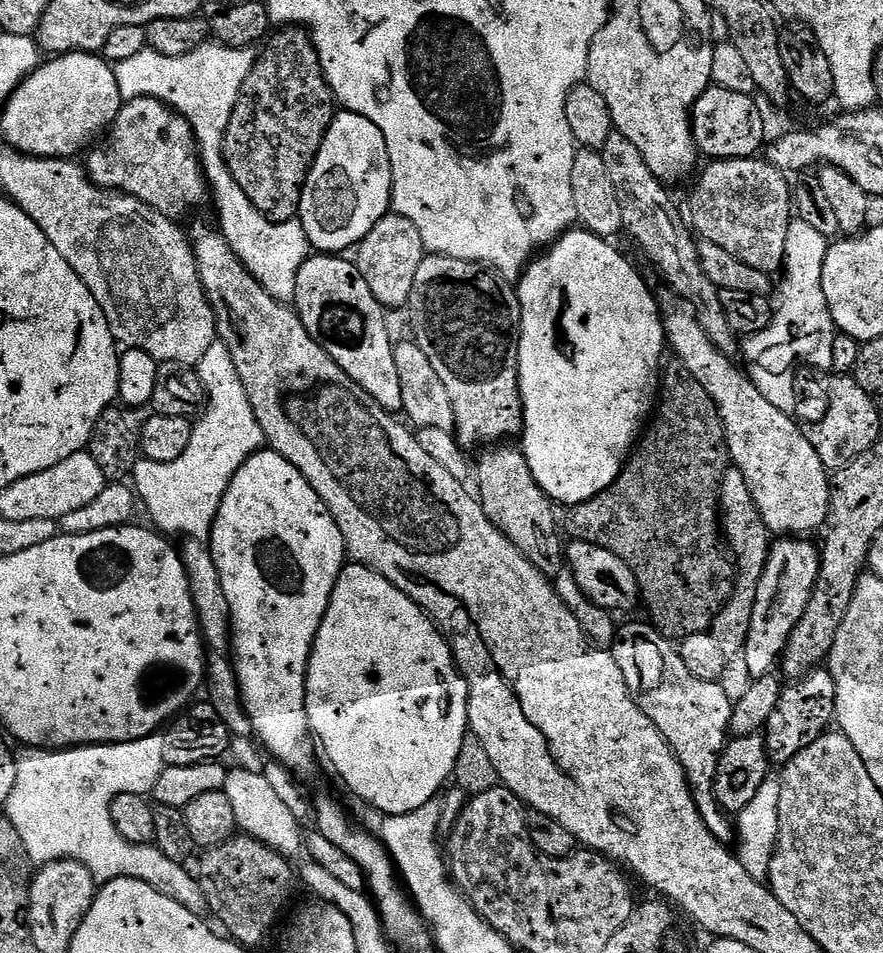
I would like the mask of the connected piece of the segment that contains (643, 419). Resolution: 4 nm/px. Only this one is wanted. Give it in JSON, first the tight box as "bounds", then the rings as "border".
{"bounds":[518,230,666,506],"border":[[[569,230],[551,245],[543,254],[537,255],[535,259],[529,263],[528,267],[523,269],[522,275],[518,281],[518,299],[520,302],[520,349],[518,350],[518,378],[520,379],[520,397],[522,398],[522,406],[524,407],[524,431],[522,433],[522,451],[526,462],[530,466],[530,474],[534,474],[534,478],[538,482],[538,486],[547,495],[548,499],[555,502],[557,505],[568,504],[567,506],[575,506],[584,504],[588,500],[592,500],[602,490],[606,490],[613,482],[620,477],[620,472],[633,451],[634,445],[637,443],[638,437],[645,431],[646,425],[649,423],[650,417],[654,412],[654,405],[658,400],[658,389],[662,383],[662,367],[660,368],[660,359],[663,358],[664,352],[666,356],[666,341],[664,339],[664,321],[662,313],[658,305],[657,299],[648,290],[647,284],[638,273],[632,269],[632,264],[619,252],[616,248],[611,248],[607,239],[595,236],[593,232],[586,232],[583,230]]]}

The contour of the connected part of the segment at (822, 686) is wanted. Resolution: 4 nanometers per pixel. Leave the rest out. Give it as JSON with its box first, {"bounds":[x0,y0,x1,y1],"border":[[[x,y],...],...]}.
{"bounds":[762,666,835,761],"border":[[[821,666],[815,672],[809,672],[801,680],[789,683],[781,691],[778,706],[774,714],[770,714],[762,730],[764,745],[773,757],[781,756],[781,761],[790,761],[798,754],[802,754],[806,746],[818,742],[818,738],[829,731],[835,714],[834,680],[827,667]]]}

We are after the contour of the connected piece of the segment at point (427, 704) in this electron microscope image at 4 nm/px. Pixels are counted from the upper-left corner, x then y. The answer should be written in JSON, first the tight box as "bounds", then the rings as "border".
{"bounds":[306,563,466,817],"border":[[[349,563],[334,586],[328,609],[316,635],[316,641],[312,643],[312,656],[308,659],[308,681],[306,682],[308,727],[322,749],[323,759],[325,756],[332,763],[333,770],[344,779],[345,786],[358,799],[365,800],[370,807],[384,812],[385,817],[401,816],[407,812],[413,812],[428,803],[429,800],[437,799],[436,791],[444,783],[448,784],[453,775],[459,751],[462,750],[466,741],[466,724],[463,719],[448,721],[447,714],[440,709],[443,704],[448,704],[452,700],[447,686],[444,685],[444,676],[450,675],[451,672],[454,672],[454,661],[449,641],[428,619],[427,612],[422,611],[406,594],[402,594],[402,590],[398,590],[385,576],[379,576],[364,564]]]}

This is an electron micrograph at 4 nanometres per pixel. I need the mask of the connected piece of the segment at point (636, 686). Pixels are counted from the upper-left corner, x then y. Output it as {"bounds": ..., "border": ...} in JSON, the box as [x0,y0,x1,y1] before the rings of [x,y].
{"bounds":[610,623,734,842],"border":[[[621,623],[610,647],[611,654],[622,672],[628,693],[672,747],[672,753],[688,780],[688,789],[702,822],[715,840],[728,842],[731,836],[733,839],[734,824],[728,821],[731,819],[714,798],[714,774],[730,736],[733,701],[730,696],[728,700],[719,683],[707,684],[694,678],[694,674],[686,670],[679,651],[667,652],[660,633],[651,623],[643,623]]]}

